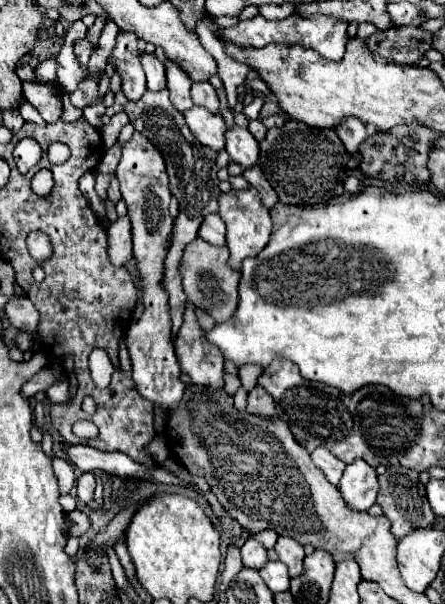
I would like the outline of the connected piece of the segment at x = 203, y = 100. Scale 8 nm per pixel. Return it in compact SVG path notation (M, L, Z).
M209 81L193 83L191 99L193 99L193 105L205 107L209 113L219 113L219 97L217 97L217 91L213 89L213 85Z

